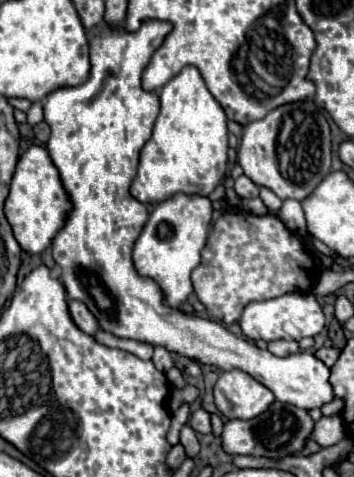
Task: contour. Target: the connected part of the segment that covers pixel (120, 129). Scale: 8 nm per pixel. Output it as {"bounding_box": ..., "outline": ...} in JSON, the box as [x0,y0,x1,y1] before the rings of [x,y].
{"bounding_box":[44,20,334,410],"outline":[[[144,20],[136,32],[106,22],[100,24],[90,40],[90,78],[46,96],[44,120],[50,126],[48,152],[74,204],[66,226],[52,242],[52,256],[62,266],[60,280],[66,286],[68,298],[82,300],[106,332],[164,346],[170,352],[220,370],[244,370],[270,388],[276,400],[284,404],[304,410],[322,408],[334,400],[330,368],[312,352],[278,358],[268,350],[260,350],[256,344],[230,334],[218,322],[182,314],[166,306],[156,282],[142,278],[134,270],[132,246],[148,220],[148,210],[142,202],[130,198],[130,184],[136,176],[140,150],[148,142],[160,112],[158,94],[144,90],[140,80],[152,54],[170,30],[172,24],[162,20]]]}

